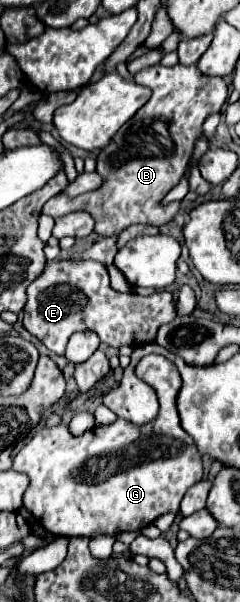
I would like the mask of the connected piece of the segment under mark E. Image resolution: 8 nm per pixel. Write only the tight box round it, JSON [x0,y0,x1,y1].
[23,261,177,355]

